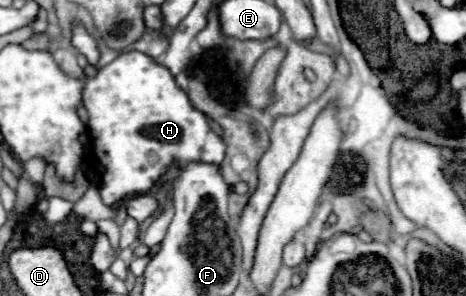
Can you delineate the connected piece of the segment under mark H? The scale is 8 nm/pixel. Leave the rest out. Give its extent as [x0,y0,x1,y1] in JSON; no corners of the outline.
[84,50,226,204]

